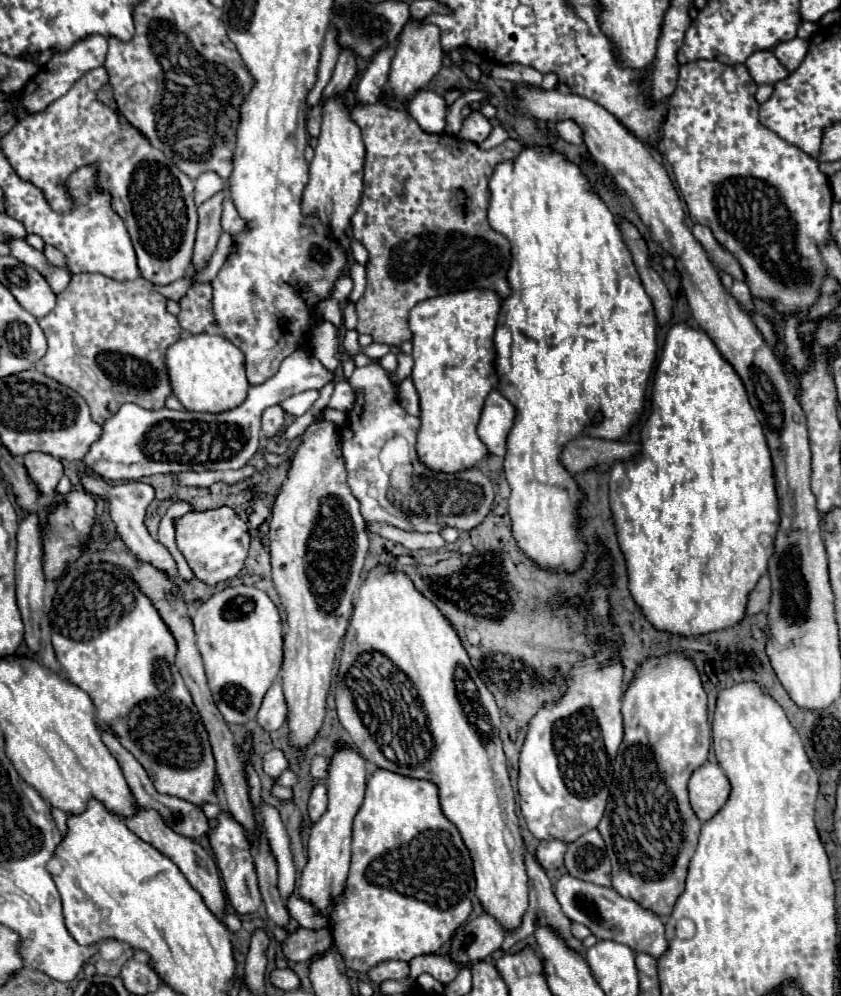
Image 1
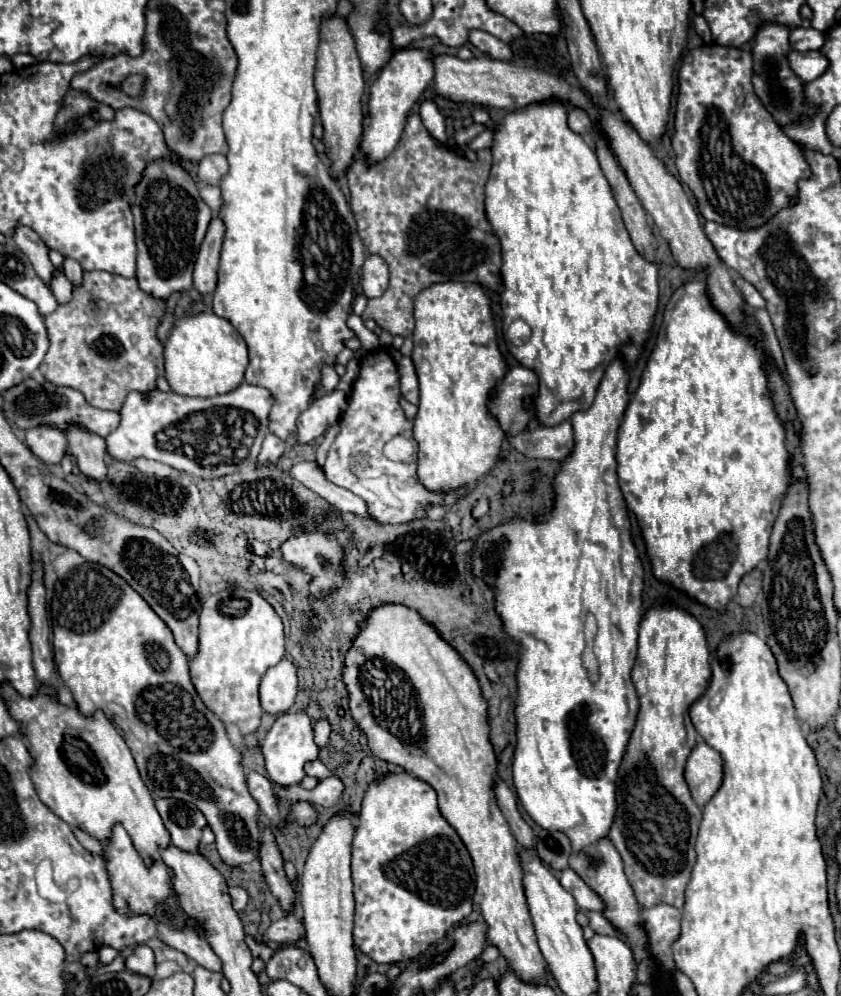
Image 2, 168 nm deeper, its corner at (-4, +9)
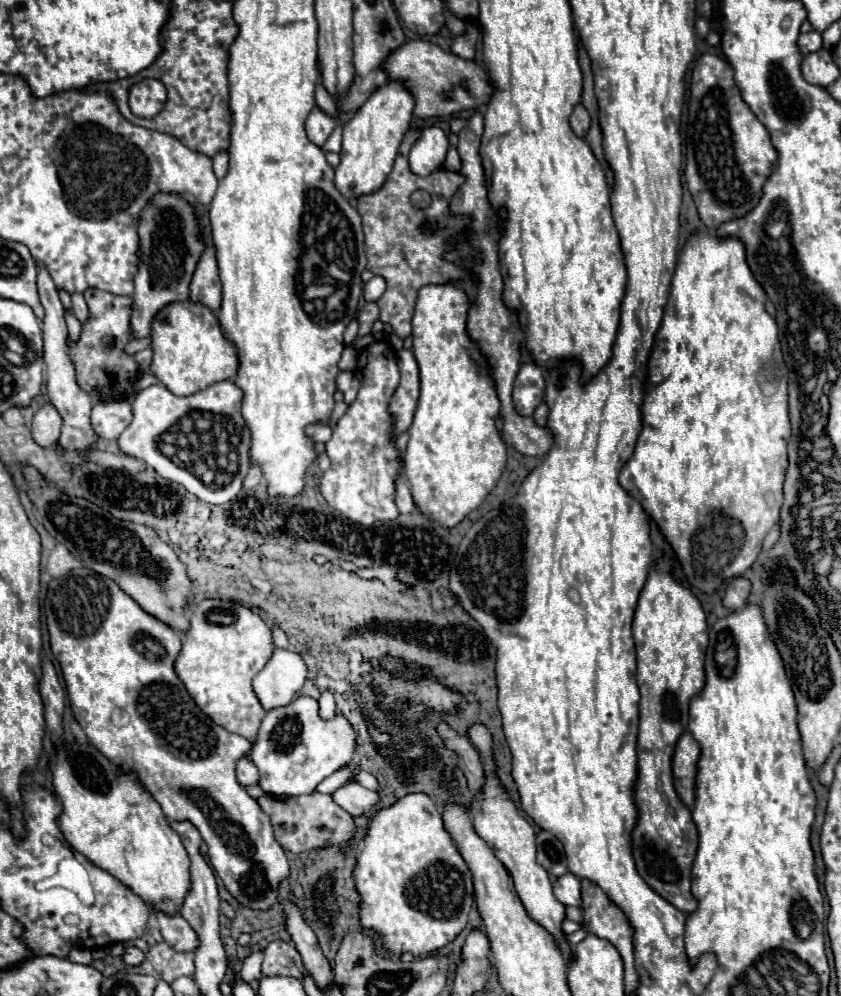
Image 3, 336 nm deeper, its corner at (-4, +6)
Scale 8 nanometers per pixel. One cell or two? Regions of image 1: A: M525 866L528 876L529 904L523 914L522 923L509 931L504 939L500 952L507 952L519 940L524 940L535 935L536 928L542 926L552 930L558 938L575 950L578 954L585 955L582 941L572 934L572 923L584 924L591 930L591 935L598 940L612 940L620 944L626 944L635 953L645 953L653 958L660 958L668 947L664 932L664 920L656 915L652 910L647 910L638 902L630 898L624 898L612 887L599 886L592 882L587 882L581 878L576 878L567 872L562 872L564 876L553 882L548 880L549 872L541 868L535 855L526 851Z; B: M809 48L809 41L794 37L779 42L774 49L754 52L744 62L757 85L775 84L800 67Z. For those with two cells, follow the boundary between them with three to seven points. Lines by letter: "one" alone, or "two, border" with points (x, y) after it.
A: two, border (554, 882), (555, 898), (563, 913), (572, 922)
B: two, border (773, 49), (773, 54), (788, 73)

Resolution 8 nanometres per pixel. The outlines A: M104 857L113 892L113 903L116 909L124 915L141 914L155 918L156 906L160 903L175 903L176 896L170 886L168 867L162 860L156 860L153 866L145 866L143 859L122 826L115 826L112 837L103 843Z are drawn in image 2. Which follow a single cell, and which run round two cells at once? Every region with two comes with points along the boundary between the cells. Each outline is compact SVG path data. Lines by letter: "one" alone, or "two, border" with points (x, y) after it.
A: one

